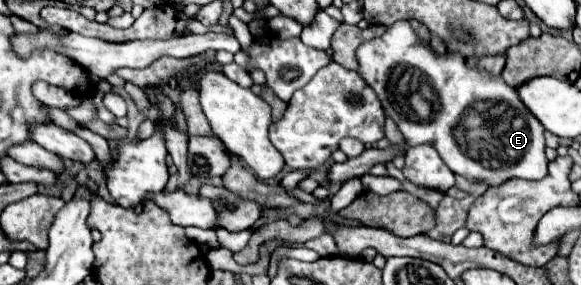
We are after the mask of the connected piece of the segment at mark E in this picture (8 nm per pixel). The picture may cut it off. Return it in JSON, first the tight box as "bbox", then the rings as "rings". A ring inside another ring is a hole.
{"bbox":[357,22,549,186],"rings":[[[397,22],[387,28],[383,36],[361,44],[357,50],[357,60],[361,66],[359,74],[377,92],[385,114],[395,120],[409,146],[429,142],[437,148],[441,160],[455,174],[461,174],[473,182],[487,182],[489,186],[497,186],[509,178],[541,180],[547,176],[549,160],[545,158],[545,128],[525,106],[521,110],[515,88],[507,86],[503,78],[493,78],[467,68],[459,54],[435,56],[429,44],[419,42],[409,22]]]}

